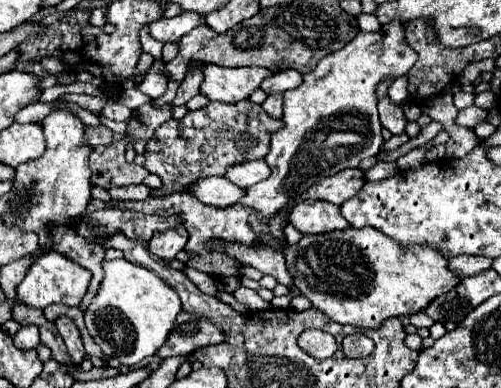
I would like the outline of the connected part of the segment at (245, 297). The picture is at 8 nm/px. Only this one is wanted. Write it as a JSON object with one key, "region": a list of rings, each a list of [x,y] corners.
{"region":[[[239,285],[239,287],[237,287],[237,291],[233,293],[233,297],[235,297],[239,303],[247,305],[249,309],[253,309],[253,311],[265,311],[265,309],[269,309],[269,307],[271,307],[269,303],[265,303],[265,301],[257,295],[257,291],[247,289],[247,287],[243,287],[243,285]]]}

